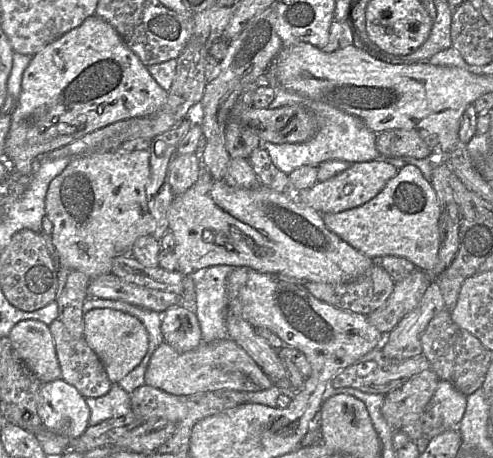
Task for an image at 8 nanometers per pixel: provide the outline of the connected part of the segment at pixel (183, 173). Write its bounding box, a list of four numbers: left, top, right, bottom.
[168,154,200,196]

